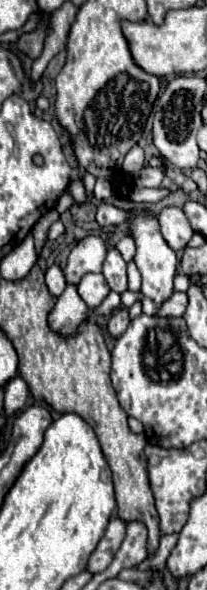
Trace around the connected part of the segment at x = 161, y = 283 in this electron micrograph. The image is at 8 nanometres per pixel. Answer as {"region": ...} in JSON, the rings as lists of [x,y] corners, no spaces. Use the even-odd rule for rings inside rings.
{"region":[[[139,211],[131,219],[131,237],[135,239],[137,253],[135,253],[135,263],[139,267],[139,273],[143,277],[141,293],[149,297],[155,305],[165,303],[173,295],[173,277],[177,269],[177,255],[175,251],[165,243],[161,231],[159,231],[159,221],[149,213],[149,211]]]}

